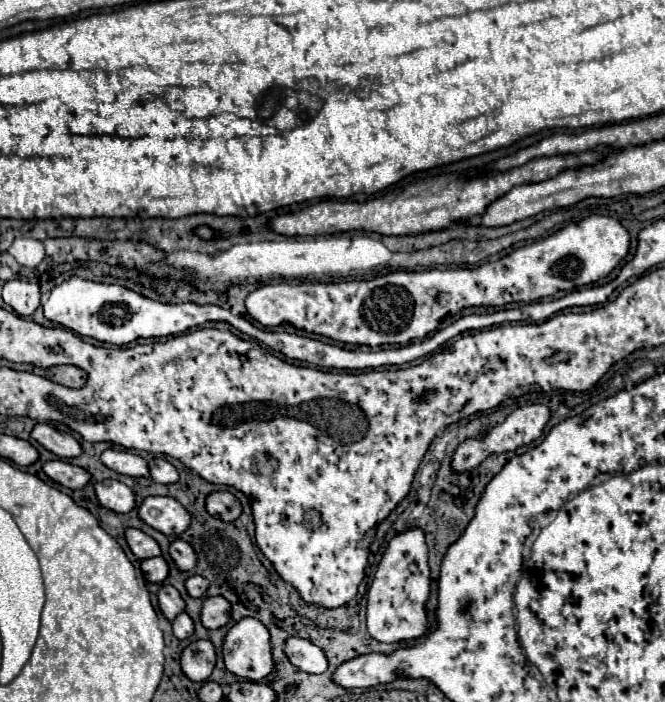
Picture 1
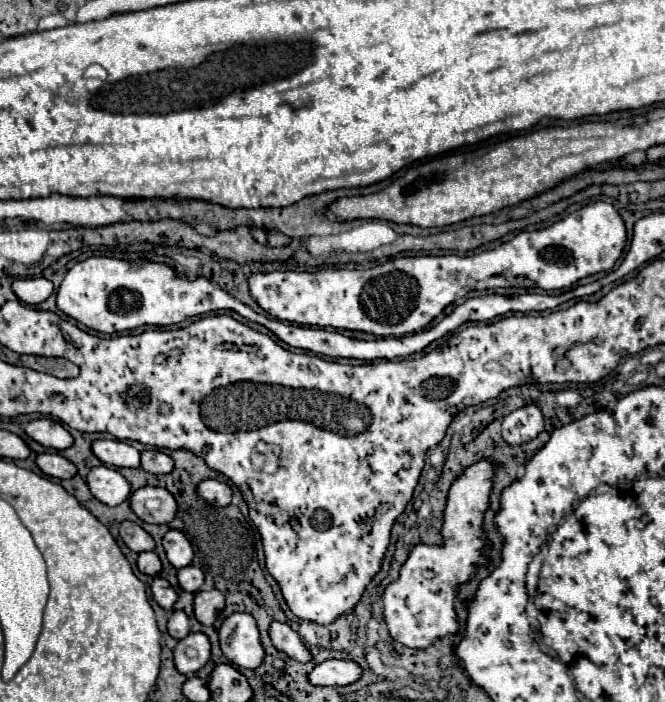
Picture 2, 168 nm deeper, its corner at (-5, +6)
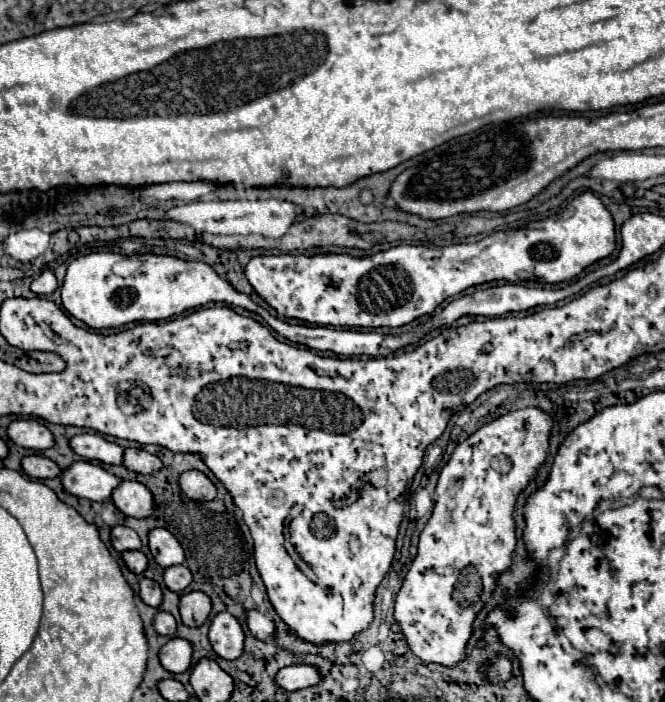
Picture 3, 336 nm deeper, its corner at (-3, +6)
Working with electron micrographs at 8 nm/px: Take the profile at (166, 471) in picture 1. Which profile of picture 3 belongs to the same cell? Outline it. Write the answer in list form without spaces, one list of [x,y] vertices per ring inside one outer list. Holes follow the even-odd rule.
[[[125,449],[123,459],[125,459],[123,465],[135,473],[151,475],[151,473],[157,473],[163,469],[161,459],[149,451],[145,451],[145,449]]]

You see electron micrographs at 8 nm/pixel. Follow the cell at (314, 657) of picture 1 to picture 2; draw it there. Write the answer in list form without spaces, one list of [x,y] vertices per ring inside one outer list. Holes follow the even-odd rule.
[[[271,621],[269,637],[271,637],[273,647],[275,647],[277,651],[289,655],[291,659],[297,659],[297,661],[301,661],[301,663],[305,663],[305,661],[311,659],[311,653],[309,653],[307,647],[303,645],[301,637],[299,637],[297,631],[293,631],[287,623]]]

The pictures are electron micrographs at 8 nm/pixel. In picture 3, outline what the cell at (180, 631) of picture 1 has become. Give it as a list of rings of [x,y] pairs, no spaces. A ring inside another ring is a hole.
[[[159,611],[157,617],[155,617],[155,623],[153,623],[155,631],[159,635],[167,635],[167,637],[173,637],[177,633],[177,621],[171,613],[165,613],[165,611]]]

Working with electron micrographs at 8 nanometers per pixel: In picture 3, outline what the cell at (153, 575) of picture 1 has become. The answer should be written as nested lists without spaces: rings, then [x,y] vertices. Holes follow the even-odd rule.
[[[125,551],[123,553],[123,561],[127,563],[127,567],[135,573],[135,575],[141,575],[145,569],[147,569],[147,557],[143,551]]]

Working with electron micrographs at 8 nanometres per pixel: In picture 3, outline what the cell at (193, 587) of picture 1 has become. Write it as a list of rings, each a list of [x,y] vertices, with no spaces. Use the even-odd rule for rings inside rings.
[[[175,565],[175,567],[167,567],[165,569],[165,585],[171,589],[171,591],[183,591],[189,587],[189,583],[193,581],[193,575],[191,571],[185,567],[185,565]]]

